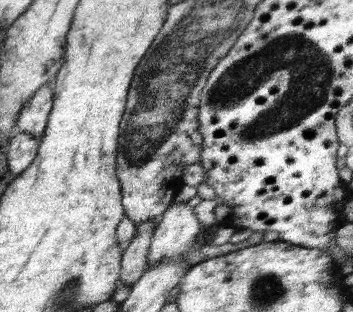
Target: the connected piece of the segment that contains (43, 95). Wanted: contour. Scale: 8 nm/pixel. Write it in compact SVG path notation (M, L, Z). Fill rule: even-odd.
M52 82L38 89L36 95L26 103L17 117L16 131L28 133L39 142L48 128L49 115L53 109L53 96L56 94Z

